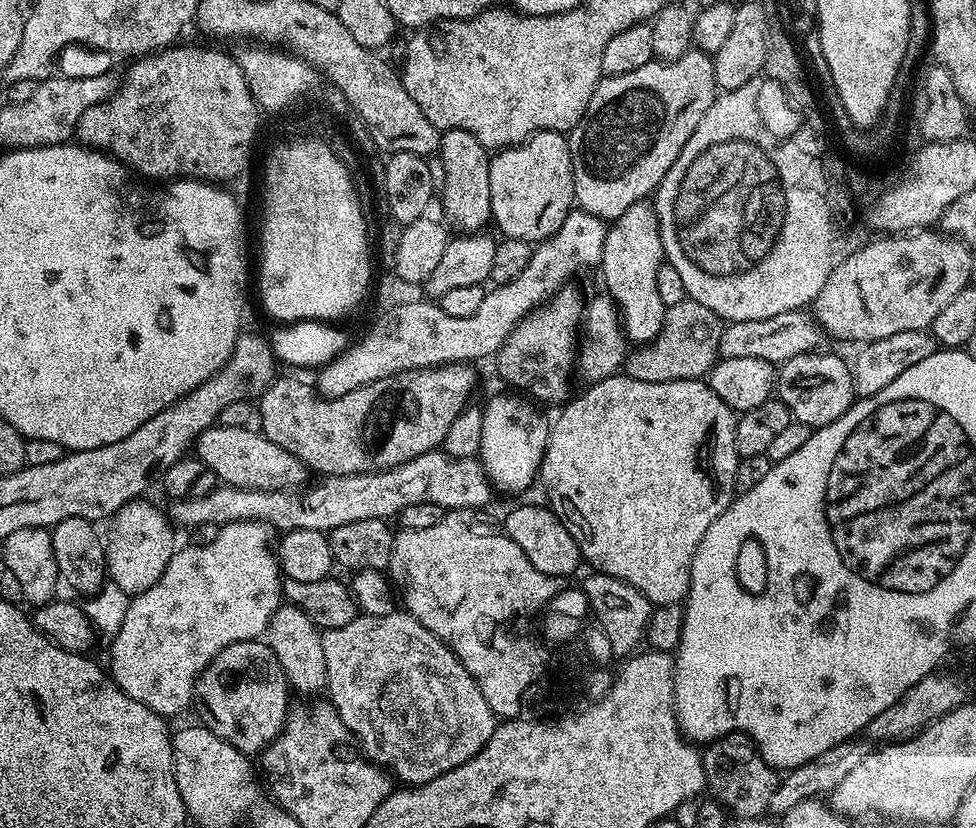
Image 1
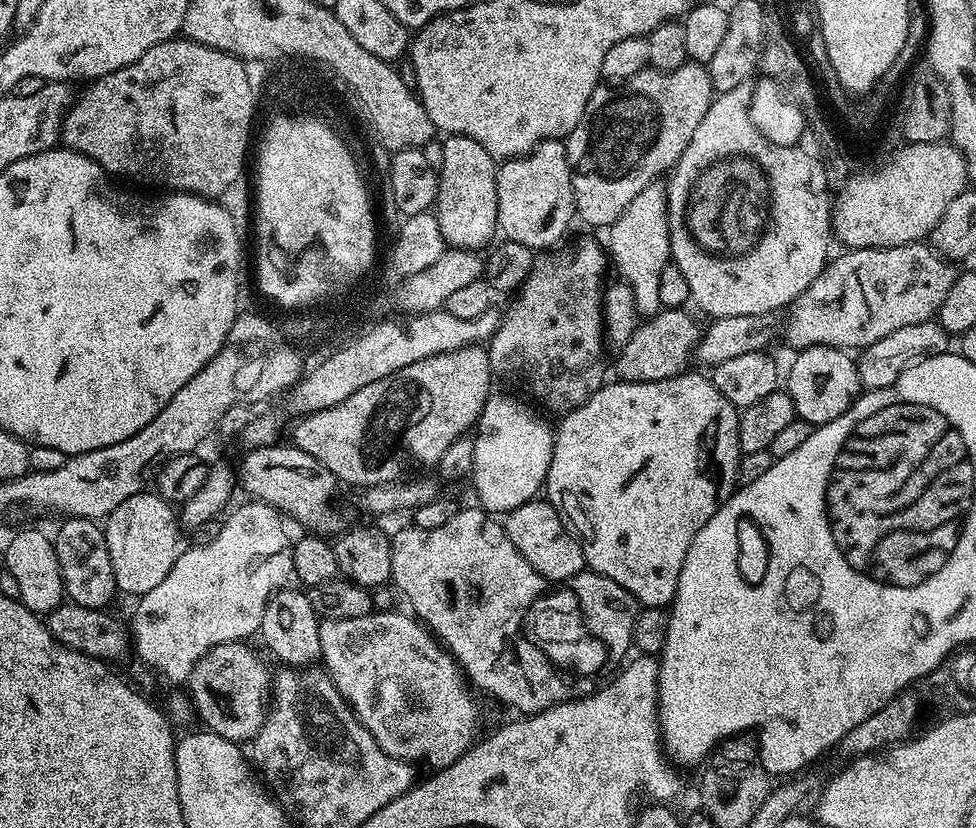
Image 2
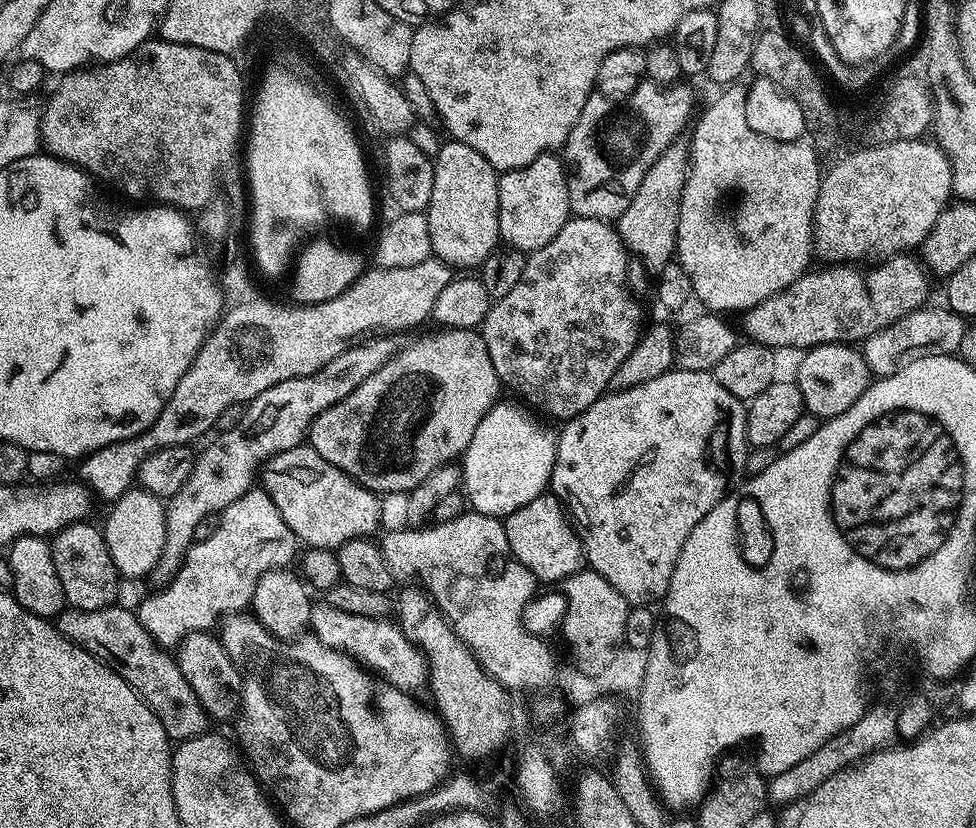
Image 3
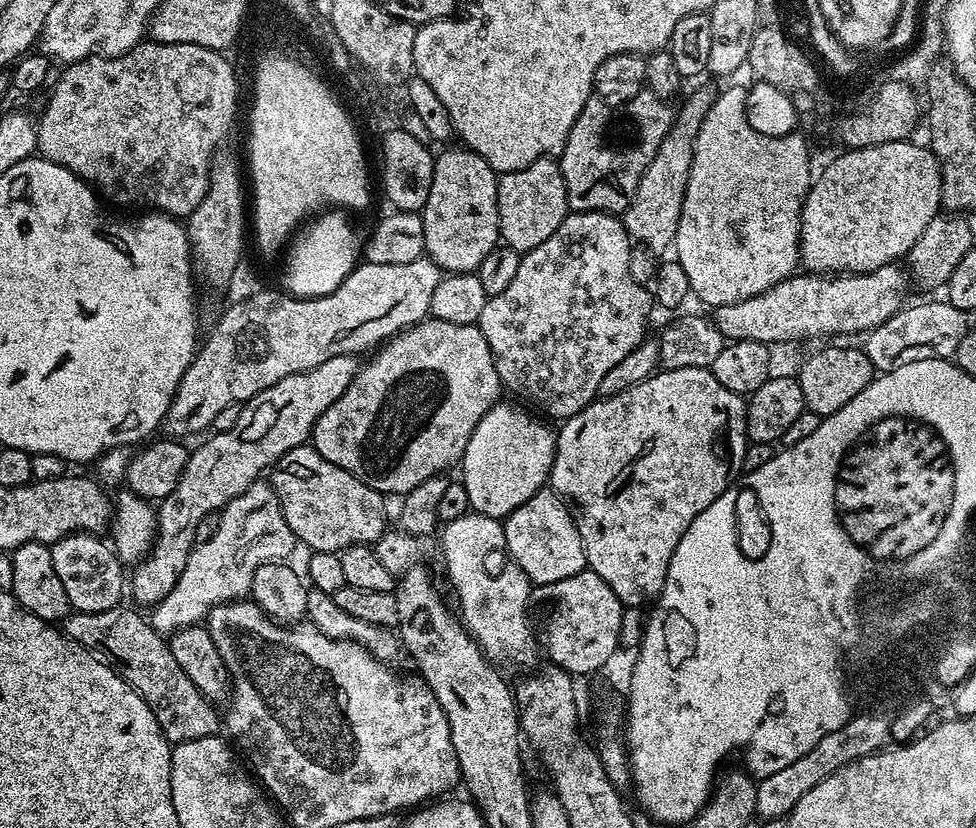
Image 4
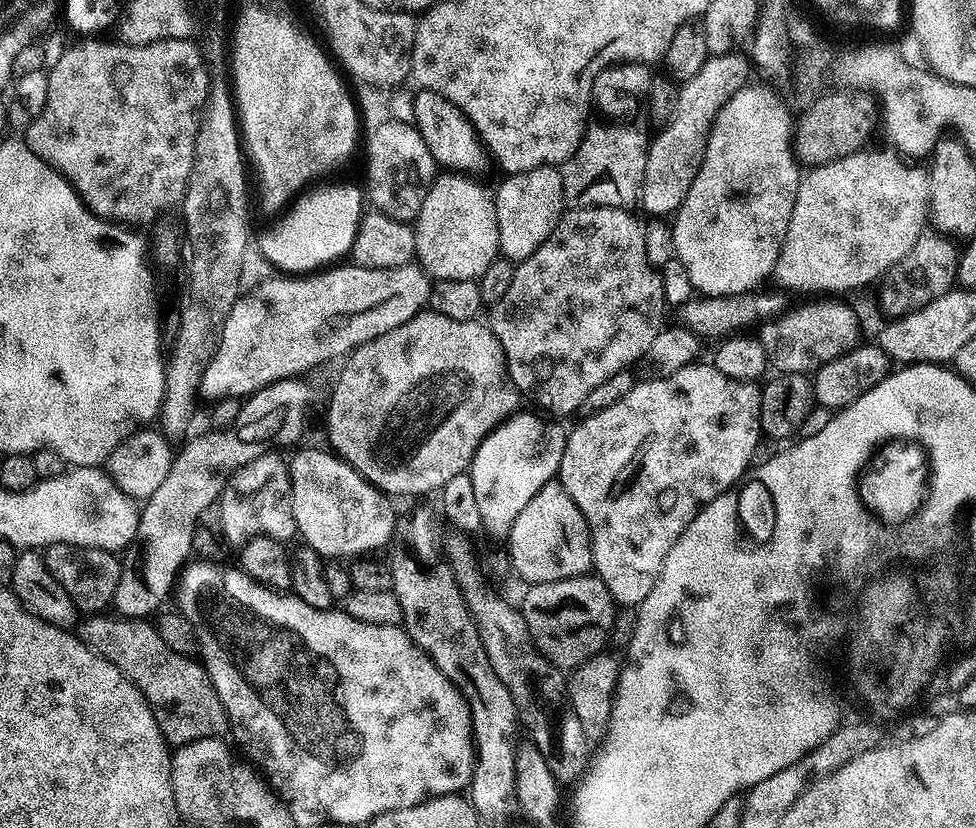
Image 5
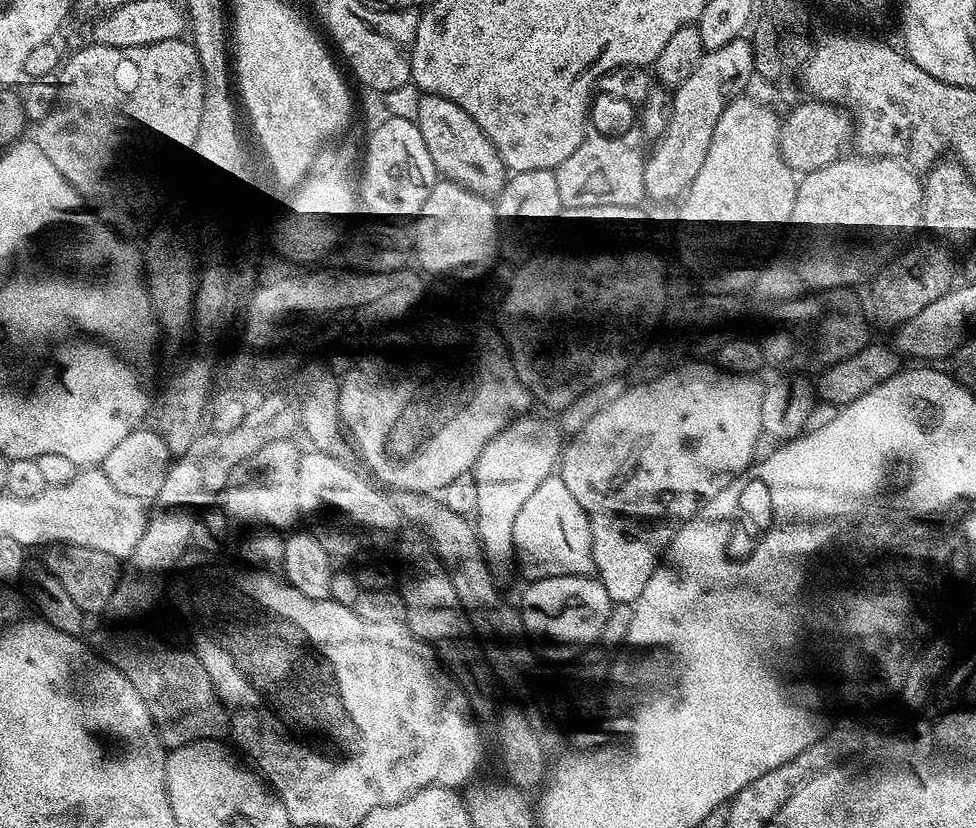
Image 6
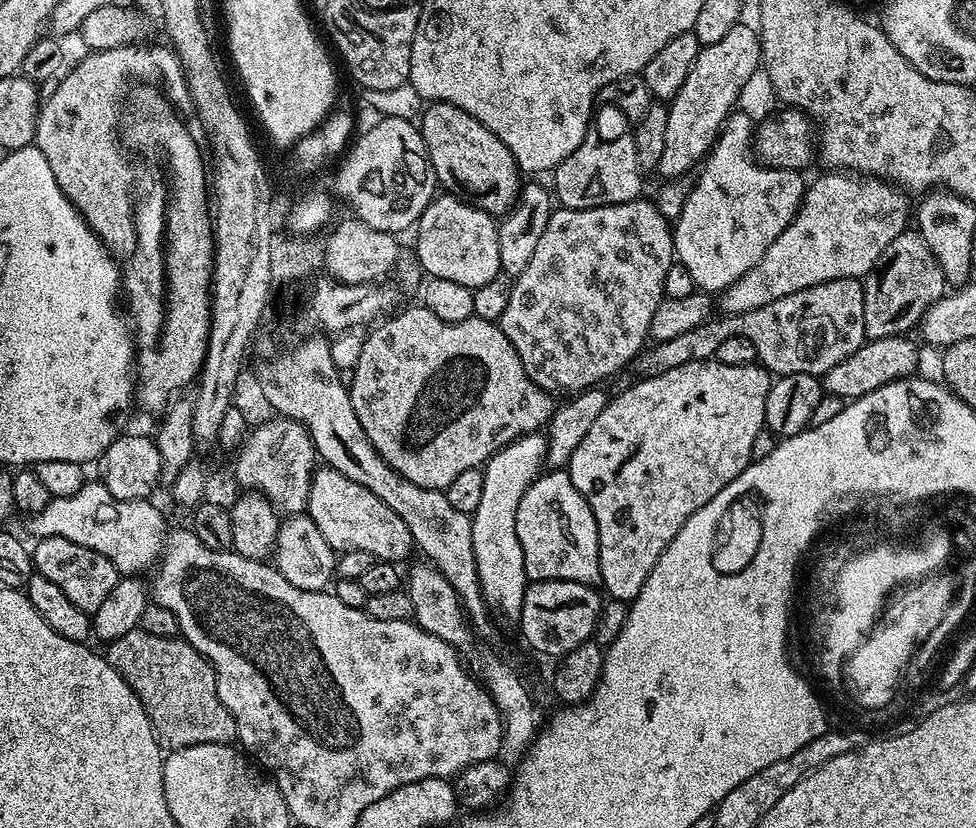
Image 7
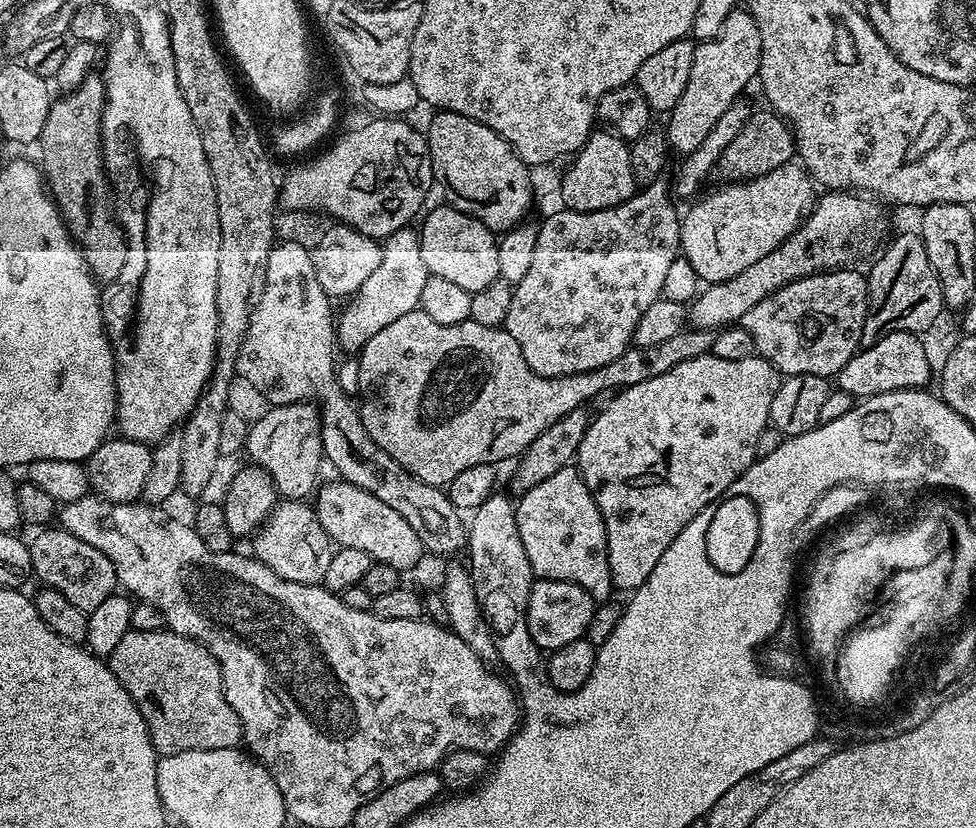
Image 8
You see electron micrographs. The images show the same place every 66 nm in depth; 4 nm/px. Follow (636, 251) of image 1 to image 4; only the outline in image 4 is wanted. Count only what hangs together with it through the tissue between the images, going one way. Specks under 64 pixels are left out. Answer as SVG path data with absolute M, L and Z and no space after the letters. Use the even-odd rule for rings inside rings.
M704 88L689 94L688 101L675 113L663 142L658 146L658 154L654 154L650 166L646 166L630 206L622 213L624 228L633 241L645 240L656 252L662 251L667 244L669 247L675 241L698 130L713 101L713 93L708 93Z

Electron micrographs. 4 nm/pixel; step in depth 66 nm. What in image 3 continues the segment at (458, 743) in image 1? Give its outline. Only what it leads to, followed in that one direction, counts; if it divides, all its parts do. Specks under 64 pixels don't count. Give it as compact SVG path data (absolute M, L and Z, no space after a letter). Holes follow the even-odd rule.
M327 602L313 603L310 614L310 628L315 639L321 640L328 648L335 652L343 653L351 657L356 664L365 669L377 672L380 676L388 679L391 687L398 688L407 694L415 693L415 688L420 688L429 683L430 667L425 659L424 653L413 641L409 640L407 634L400 629L399 623L385 618L379 621L370 618L362 618L354 614L346 614L343 610L334 610Z

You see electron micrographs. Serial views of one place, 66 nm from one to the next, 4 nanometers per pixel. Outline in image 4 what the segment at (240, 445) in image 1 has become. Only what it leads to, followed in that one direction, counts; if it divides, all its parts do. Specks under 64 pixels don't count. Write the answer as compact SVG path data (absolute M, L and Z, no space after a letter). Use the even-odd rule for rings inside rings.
M301 446L290 450L280 460L276 461L271 469L270 483L280 499L280 509L290 526L290 530L296 535L301 545L309 544L312 552L339 553L344 548L355 544L375 545L376 541L384 535L384 500L381 493L376 492L369 484L359 480L354 474L326 462L322 454L318 454L311 446Z

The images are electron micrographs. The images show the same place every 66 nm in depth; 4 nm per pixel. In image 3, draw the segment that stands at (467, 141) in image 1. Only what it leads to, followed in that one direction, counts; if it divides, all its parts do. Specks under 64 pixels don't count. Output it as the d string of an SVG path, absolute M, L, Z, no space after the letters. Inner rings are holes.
M451 138L445 141L445 144L434 152L434 190L430 190L430 202L426 209L432 235L432 250L435 259L444 261L453 269L472 270L483 264L485 258L501 243L498 222L498 173L490 166L490 162L486 162L486 158L482 158L482 154L478 154L478 150L466 146L466 142Z

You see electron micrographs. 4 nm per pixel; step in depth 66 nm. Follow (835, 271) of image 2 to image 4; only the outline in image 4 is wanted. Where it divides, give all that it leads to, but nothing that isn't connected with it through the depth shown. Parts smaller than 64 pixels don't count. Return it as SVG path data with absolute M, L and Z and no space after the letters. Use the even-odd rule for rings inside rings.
M899 263L887 264L876 272L800 275L793 274L787 280L770 286L770 290L754 298L746 298L742 302L730 302L726 306L715 308L714 323L725 341L753 340L769 346L777 346L776 344L784 344L787 340L808 340L811 336L848 336L851 332L867 334L882 322L886 322L886 318L890 318L905 307L909 299L907 296L910 276Z

